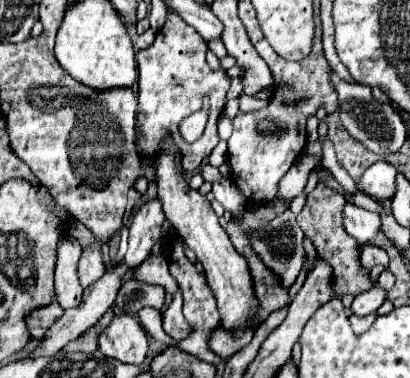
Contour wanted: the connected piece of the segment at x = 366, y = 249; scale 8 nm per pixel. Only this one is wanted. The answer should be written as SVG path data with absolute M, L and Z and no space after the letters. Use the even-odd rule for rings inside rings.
M363 244L361 246L361 266L365 270L371 270L375 266L383 266L387 268L389 266L389 256L385 250L377 248L377 246L371 246L371 244Z

